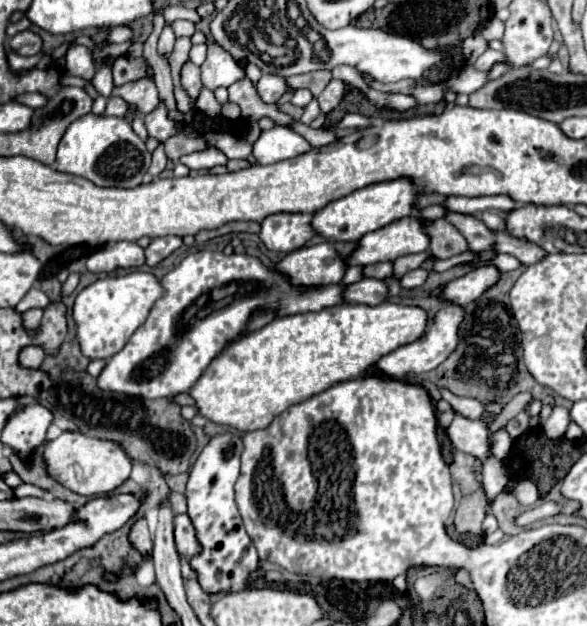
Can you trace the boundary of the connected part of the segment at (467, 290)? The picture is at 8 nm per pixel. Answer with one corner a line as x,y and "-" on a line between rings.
480,266
470,270
468,274
464,274
458,280
452,280
446,284
444,288
444,298
466,306
470,302
474,302
478,296
482,296
482,292
486,292
486,288
492,288
496,282
500,280
500,270
496,266

